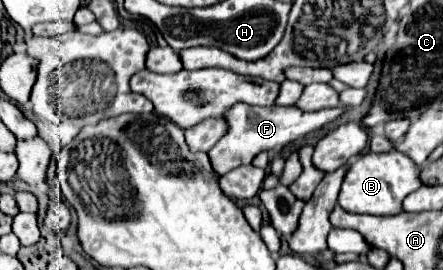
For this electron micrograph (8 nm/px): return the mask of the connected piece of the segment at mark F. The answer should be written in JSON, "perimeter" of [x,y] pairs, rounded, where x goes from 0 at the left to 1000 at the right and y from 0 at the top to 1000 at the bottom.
{"perimeter":[[[526,385],[508,415],[508,444],[517,459],[512,496],[472,556],[476,615],[481,630],[503,652],[517,630],[567,607],[567,593],[594,563],[594,556],[630,556],[648,541],[652,526],[670,526],[720,481],[725,467],[752,452],[765,437],[774,400],[743,400],[720,415],[675,415],[670,400],[643,400],[643,393],[562,393],[562,385]]]}

